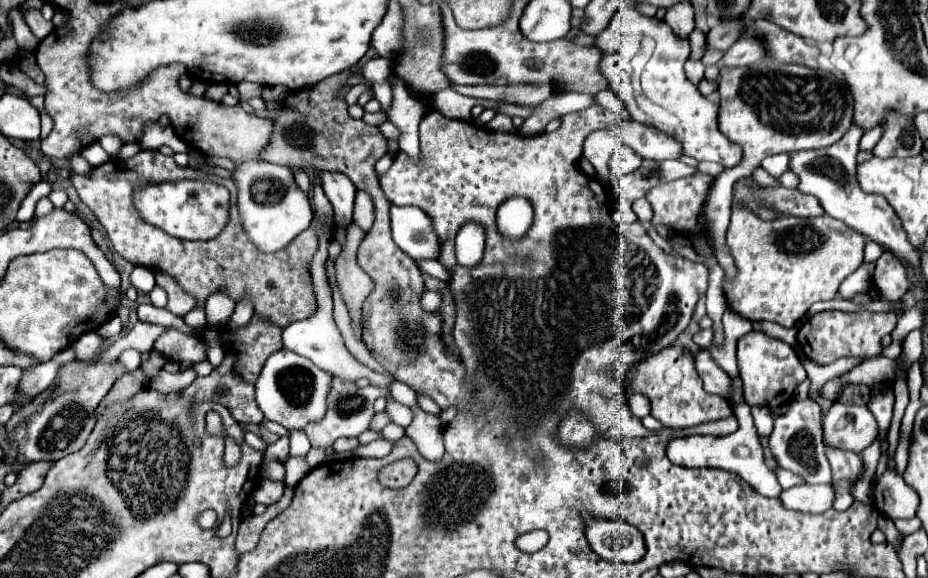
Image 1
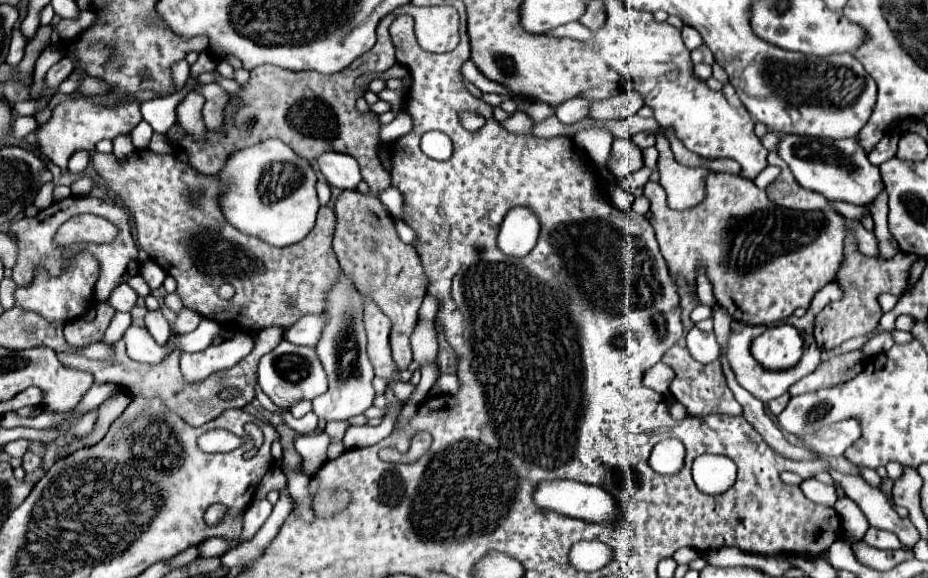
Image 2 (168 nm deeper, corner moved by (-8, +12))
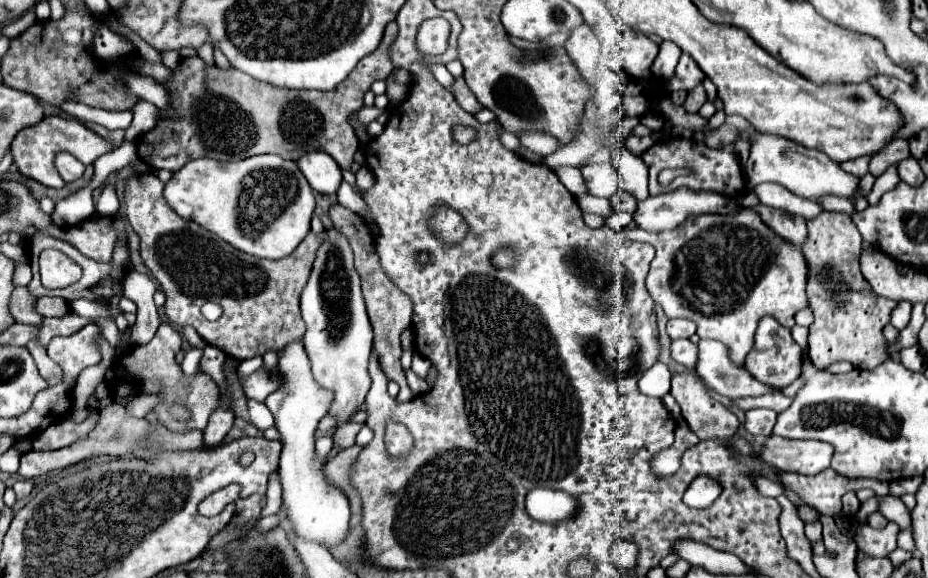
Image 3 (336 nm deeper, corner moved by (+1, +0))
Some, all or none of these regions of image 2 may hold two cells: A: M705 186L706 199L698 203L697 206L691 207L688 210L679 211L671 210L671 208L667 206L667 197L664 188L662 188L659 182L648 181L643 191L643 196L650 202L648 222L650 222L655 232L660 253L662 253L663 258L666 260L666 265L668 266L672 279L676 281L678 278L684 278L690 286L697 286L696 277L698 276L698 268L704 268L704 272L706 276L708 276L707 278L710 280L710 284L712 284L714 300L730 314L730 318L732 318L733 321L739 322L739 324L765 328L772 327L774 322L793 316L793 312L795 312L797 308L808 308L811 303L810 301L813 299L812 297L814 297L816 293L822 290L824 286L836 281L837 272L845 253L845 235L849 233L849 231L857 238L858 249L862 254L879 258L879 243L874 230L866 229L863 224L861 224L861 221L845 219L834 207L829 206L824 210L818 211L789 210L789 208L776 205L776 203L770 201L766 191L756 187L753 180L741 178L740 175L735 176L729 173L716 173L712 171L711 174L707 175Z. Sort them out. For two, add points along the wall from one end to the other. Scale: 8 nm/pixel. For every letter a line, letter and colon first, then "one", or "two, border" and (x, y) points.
A: one

